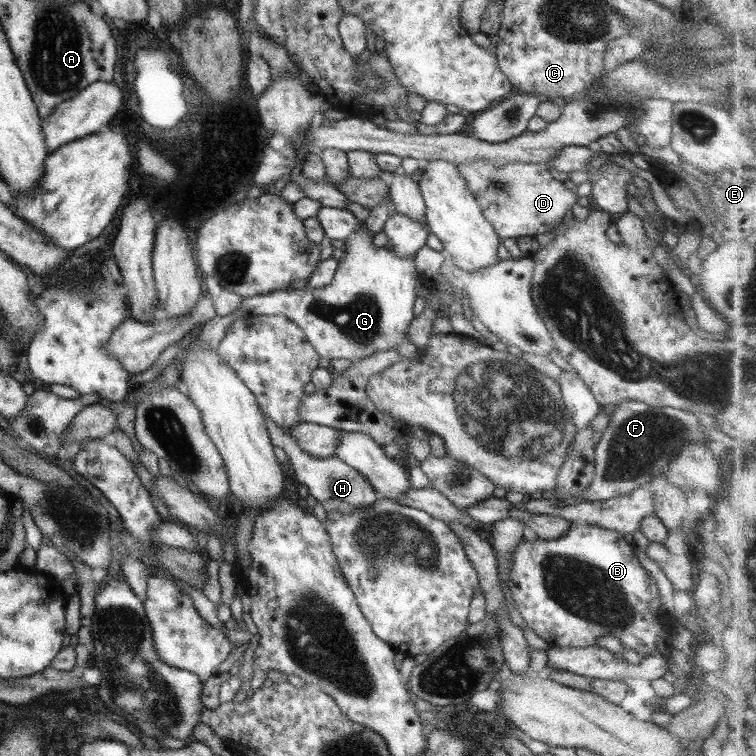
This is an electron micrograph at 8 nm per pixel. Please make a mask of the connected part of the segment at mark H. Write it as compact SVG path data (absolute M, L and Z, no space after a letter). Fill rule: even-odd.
M264 416L265 427L269 436L269 441L273 446L279 446L282 448L289 458L291 463L291 470L295 474L295 480L298 484L303 484L309 495L311 495L317 503L319 503L326 514L331 512L339 512L339 514L351 514L351 512L368 508L372 506L377 500L377 494L371 487L371 484L365 480L363 475L355 469L349 467L349 465L343 463L341 459L333 456L319 458L309 455L309 453L303 451L295 440L287 434L279 426L271 423L268 417Z

